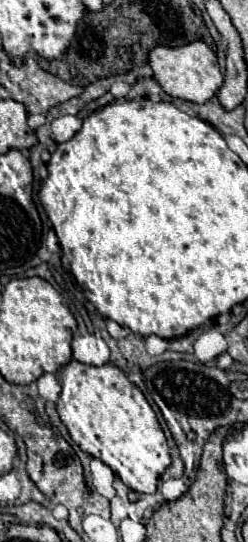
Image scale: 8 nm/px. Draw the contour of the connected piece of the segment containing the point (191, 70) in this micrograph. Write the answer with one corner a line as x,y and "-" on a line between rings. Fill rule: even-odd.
201,39
191,41
187,45
181,45
181,47
159,45
159,47
149,51
147,59
149,59
149,65
153,69
153,79
171,97
187,99
187,101
193,101
193,103
205,103
223,85
223,75
221,75
219,65
217,65
217,55

